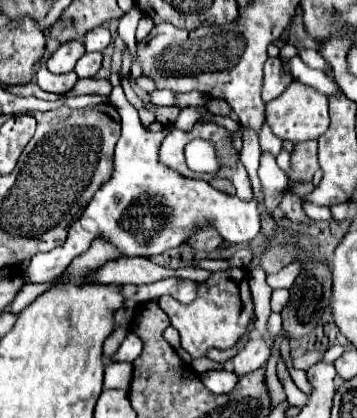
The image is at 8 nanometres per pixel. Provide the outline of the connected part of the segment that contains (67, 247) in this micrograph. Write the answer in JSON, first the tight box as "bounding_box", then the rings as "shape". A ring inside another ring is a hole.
{"bounding_box":[25,86,259,282],"shape":[[[115,86],[111,96],[109,96],[111,104],[117,108],[119,116],[121,116],[121,138],[115,146],[115,156],[113,156],[113,174],[109,178],[109,182],[105,182],[105,186],[101,186],[101,190],[97,190],[97,194],[91,198],[89,206],[83,210],[81,218],[77,222],[73,222],[73,226],[69,228],[67,240],[61,248],[55,248],[51,252],[45,254],[35,254],[31,258],[31,264],[25,272],[25,280],[27,282],[49,282],[51,276],[59,276],[73,258],[81,256],[85,250],[89,250],[93,238],[97,236],[105,236],[109,238],[125,256],[155,256],[161,254],[165,250],[177,248],[181,246],[189,234],[193,234],[199,226],[203,224],[213,224],[217,228],[217,232],[231,244],[241,244],[241,242],[249,242],[259,234],[259,212],[257,212],[257,200],[251,202],[243,202],[237,196],[227,196],[215,188],[211,188],[211,184],[203,182],[203,180],[187,180],[183,176],[179,176],[175,170],[159,164],[157,160],[157,152],[161,146],[161,140],[165,138],[165,134],[169,132],[169,126],[165,126],[159,132],[149,132],[141,126],[139,114],[133,106],[129,106],[123,88]]]}

